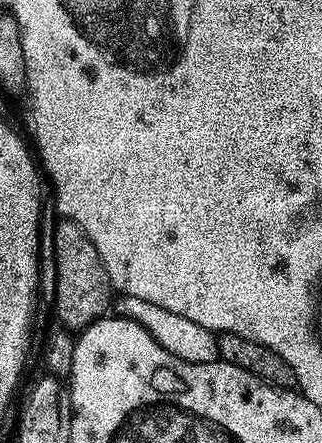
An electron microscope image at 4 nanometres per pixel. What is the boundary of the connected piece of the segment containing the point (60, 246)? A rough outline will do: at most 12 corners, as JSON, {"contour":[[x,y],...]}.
{"contour":[[55,223],[55,314],[81,332],[113,287],[77,224]]}

